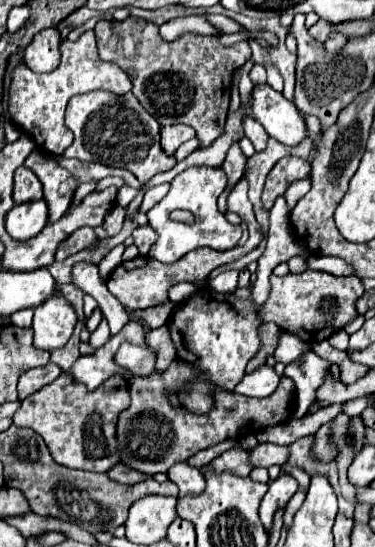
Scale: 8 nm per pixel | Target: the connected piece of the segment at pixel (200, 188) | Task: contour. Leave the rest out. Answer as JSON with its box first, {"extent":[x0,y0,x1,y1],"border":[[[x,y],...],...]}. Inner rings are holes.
{"extent":[147,166,241,264],"border":[[[191,166],[191,168],[183,170],[181,174],[177,174],[175,180],[171,182],[169,194],[147,212],[149,224],[159,234],[159,240],[157,240],[155,248],[151,248],[149,256],[163,264],[169,264],[169,262],[177,262],[181,256],[185,256],[187,252],[197,250],[197,248],[210,247],[217,251],[226,251],[237,246],[237,242],[241,238],[241,226],[227,222],[227,218],[217,210],[217,198],[225,190],[225,186],[227,186],[227,176],[225,176],[223,168]],[[173,210],[191,212],[193,222],[187,224],[187,222],[169,220],[169,214]]]}

